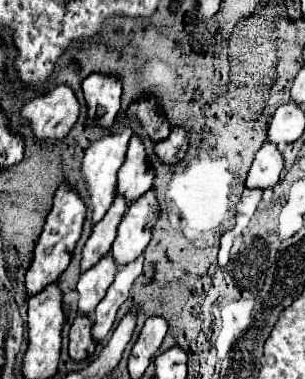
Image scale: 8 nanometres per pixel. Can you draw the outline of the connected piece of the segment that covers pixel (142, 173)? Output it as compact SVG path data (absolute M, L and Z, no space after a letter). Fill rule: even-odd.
M137 135L131 137L125 163L117 173L115 193L123 195L127 203L135 203L139 195L147 193L153 187L153 169L147 165L147 155L141 139Z

